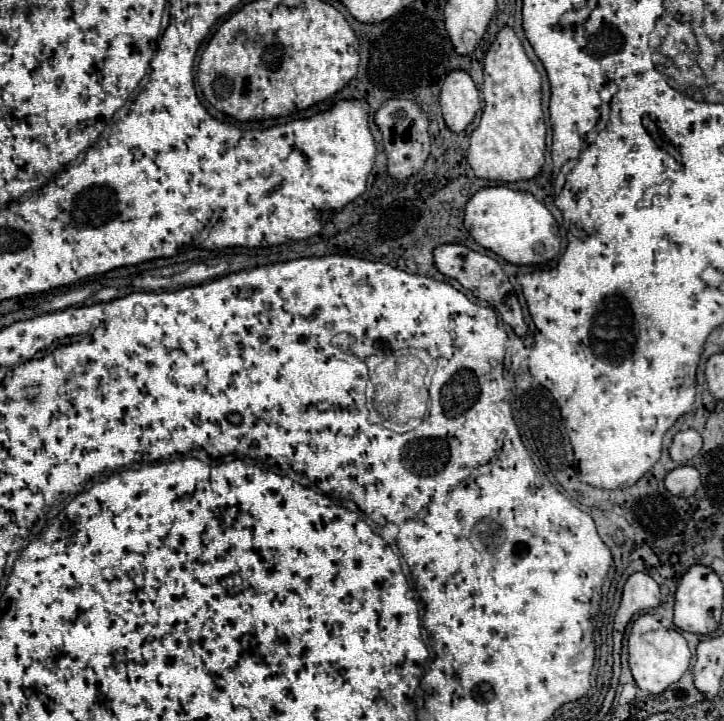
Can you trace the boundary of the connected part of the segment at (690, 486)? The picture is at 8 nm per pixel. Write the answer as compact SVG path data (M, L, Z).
M679 466L675 470L671 470L665 478L665 486L671 494L675 496L683 496L689 498L695 494L695 490L699 488L701 478L699 478L699 470L693 466Z

